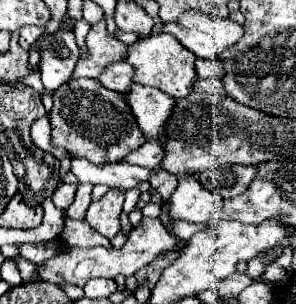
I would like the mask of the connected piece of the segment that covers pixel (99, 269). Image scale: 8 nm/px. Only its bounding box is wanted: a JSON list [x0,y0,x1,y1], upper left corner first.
[40,217,186,287]

